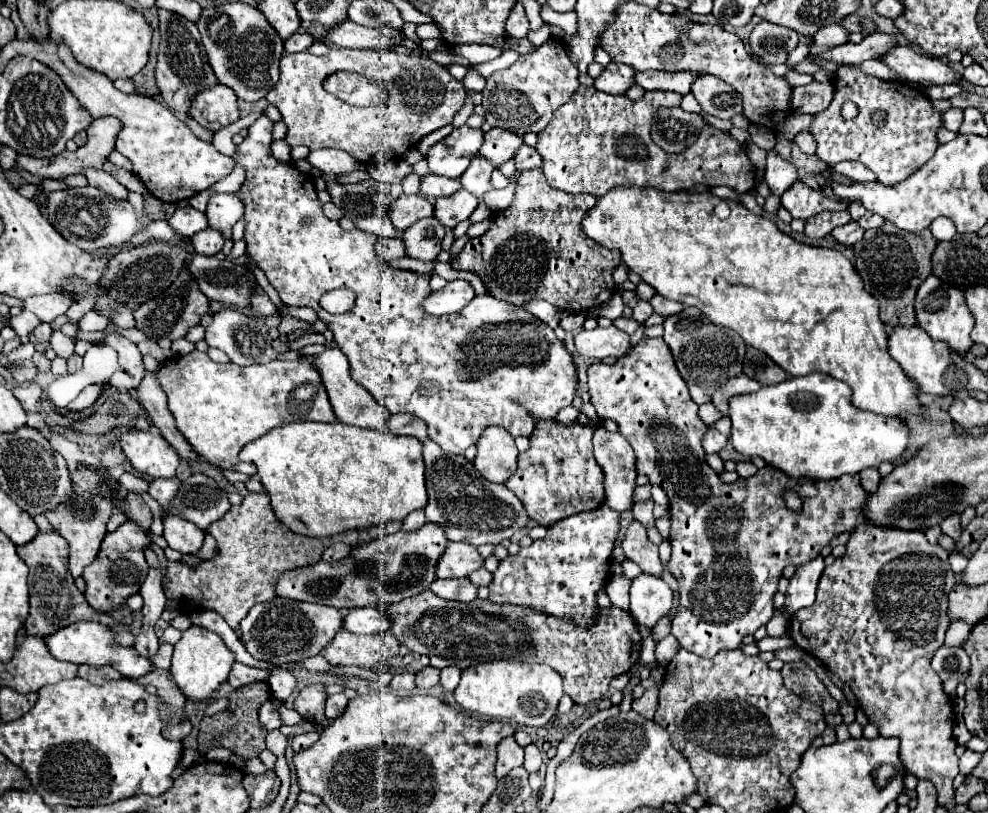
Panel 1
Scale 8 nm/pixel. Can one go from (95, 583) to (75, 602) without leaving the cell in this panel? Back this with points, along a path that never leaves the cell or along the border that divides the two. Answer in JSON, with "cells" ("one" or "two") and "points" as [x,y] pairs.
{"cells":"two","points":[[84,594],[86,600],[88,601],[88,604],[90,604],[90,606],[92,606],[92,608],[96,610],[96,612],[108,613]]}

